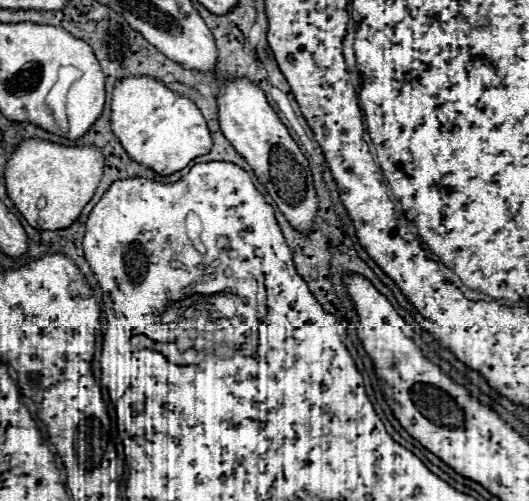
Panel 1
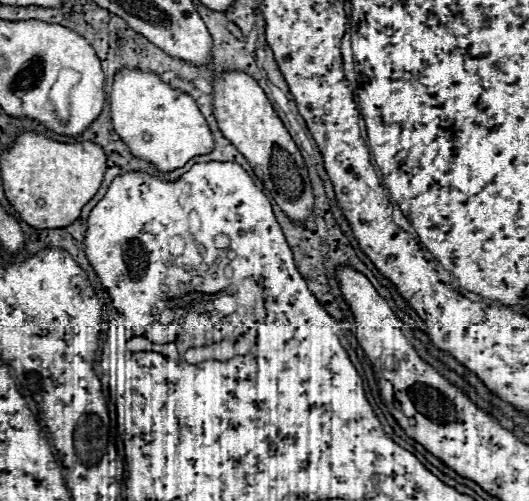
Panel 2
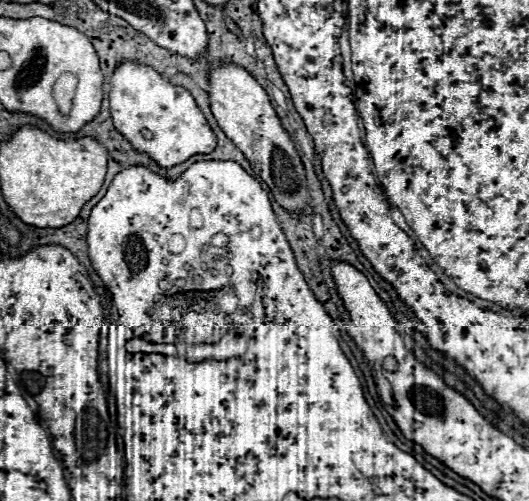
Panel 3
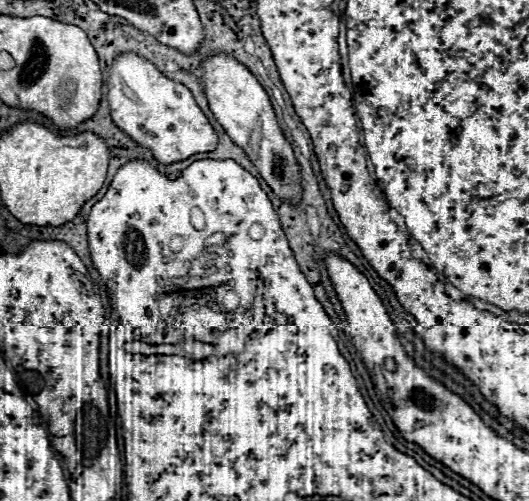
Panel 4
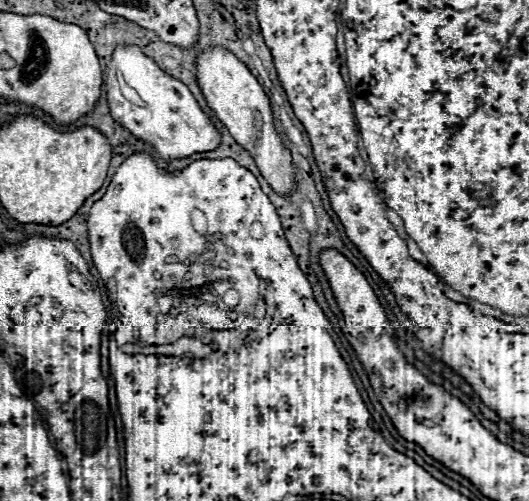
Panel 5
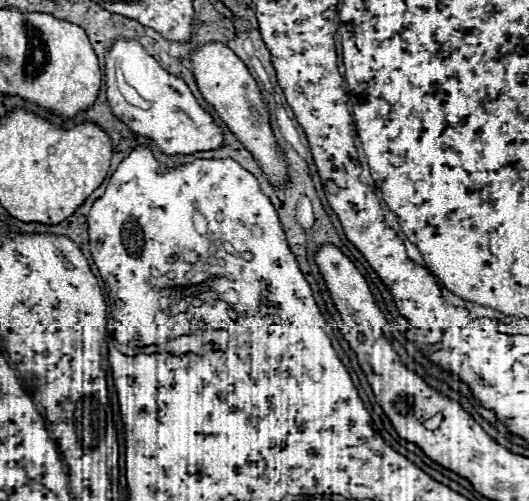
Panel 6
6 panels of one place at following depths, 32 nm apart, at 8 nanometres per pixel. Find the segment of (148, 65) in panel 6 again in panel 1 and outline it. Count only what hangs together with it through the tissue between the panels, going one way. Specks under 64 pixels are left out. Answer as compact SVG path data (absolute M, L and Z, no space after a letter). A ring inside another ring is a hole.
M148 76L124 78L116 84L112 92L112 132L134 162L144 164L146 168L154 170L160 176L170 176L186 168L190 160L194 160L196 156L202 156L204 152L210 152L212 148L212 138L200 110L188 98L178 96L176 92L168 90L162 82Z

